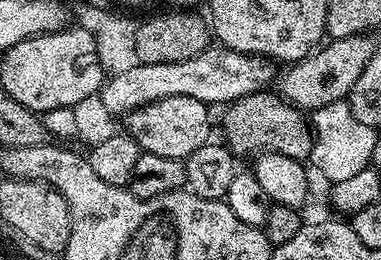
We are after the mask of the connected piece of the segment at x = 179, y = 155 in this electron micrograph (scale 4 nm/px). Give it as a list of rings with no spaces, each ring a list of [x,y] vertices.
[[[174,95],[172,98],[158,99],[140,109],[135,109],[123,118],[123,128],[129,137],[140,144],[145,153],[162,155],[166,159],[186,159],[198,147],[209,144],[212,133],[212,117],[209,106],[198,99]]]

